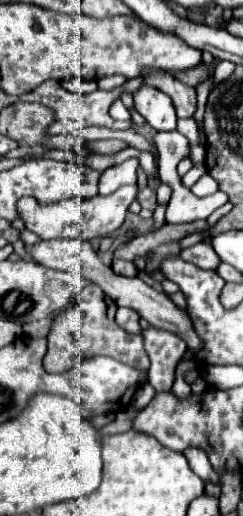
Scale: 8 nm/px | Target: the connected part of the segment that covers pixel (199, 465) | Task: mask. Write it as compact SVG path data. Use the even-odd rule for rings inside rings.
M187 449L185 455L187 455L187 459L189 459L191 469L193 469L201 479L205 479L205 483L221 485L219 475L213 471L213 467L211 467L211 463L209 463L209 459L207 459L207 455L205 455L203 451L199 451L199 449Z

